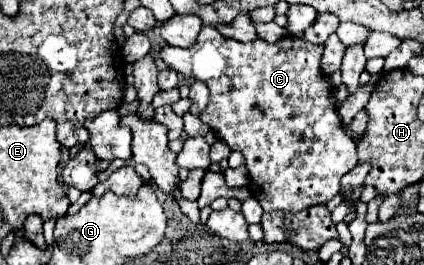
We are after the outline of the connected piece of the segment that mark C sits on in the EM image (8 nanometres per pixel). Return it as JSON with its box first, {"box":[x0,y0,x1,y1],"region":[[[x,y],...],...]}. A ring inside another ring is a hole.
{"box":[160,27,358,213],"region":[[[204,27],[192,49],[172,45],[164,45],[160,49],[160,59],[170,69],[188,79],[202,81],[210,89],[210,103],[200,119],[210,125],[232,151],[240,151],[244,155],[244,163],[250,173],[248,187],[264,211],[296,213],[310,205],[330,201],[340,193],[340,179],[358,163],[356,145],[346,135],[336,113],[334,91],[320,69],[320,57],[320,45],[312,45],[298,37],[284,37],[272,45],[262,39],[240,43],[222,37],[214,27]]]}

